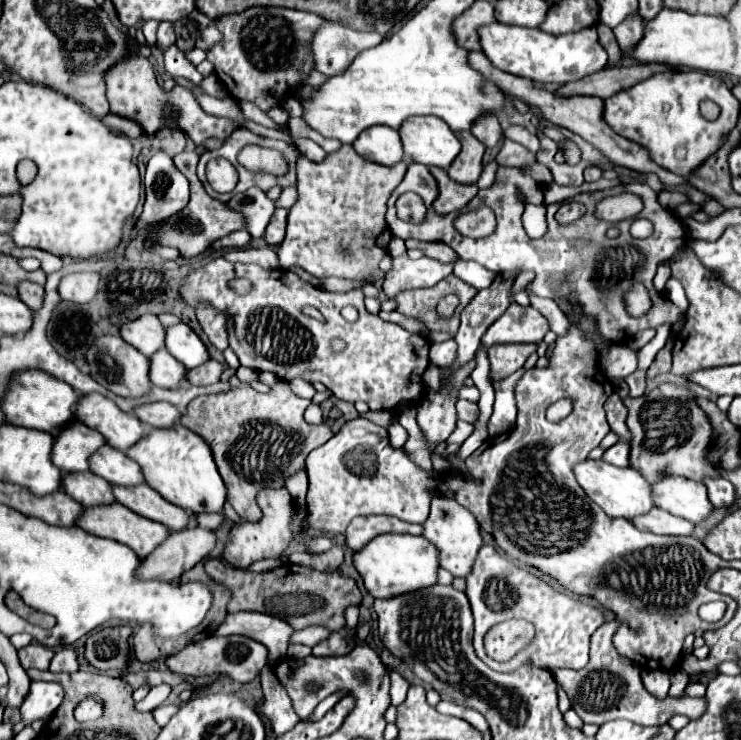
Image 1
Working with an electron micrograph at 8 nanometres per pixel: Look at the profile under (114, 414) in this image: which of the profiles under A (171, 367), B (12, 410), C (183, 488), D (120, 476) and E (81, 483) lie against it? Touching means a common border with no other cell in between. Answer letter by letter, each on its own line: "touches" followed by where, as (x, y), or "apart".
A: apart
B: touches (77, 407)
C: touches (139, 441)
D: touches (116, 448)
E: apart

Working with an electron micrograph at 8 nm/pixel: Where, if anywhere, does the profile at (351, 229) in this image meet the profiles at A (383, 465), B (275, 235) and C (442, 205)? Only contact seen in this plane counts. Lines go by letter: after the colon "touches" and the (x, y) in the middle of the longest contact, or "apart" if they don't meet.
A: apart
B: touches (285, 229)
C: apart

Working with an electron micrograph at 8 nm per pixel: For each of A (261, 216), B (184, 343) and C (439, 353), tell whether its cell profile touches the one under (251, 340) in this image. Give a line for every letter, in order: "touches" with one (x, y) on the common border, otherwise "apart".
A: apart
B: apart
C: touches (429, 353)

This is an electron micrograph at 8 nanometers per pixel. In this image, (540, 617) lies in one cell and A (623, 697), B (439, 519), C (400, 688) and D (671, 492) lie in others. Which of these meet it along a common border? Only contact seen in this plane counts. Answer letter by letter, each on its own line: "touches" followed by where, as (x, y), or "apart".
A: touches (589, 653)
B: touches (473, 561)
C: apart
D: apart

